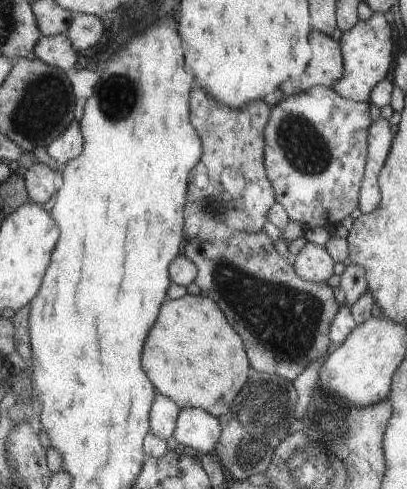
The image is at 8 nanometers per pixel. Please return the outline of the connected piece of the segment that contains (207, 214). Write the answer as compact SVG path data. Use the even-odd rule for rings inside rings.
M201 87L191 89L189 121L205 143L205 155L189 171L189 197L184 209L185 235L220 242L233 232L256 232L267 220L273 190L264 168L264 125L271 107L263 99L230 108L209 97Z

